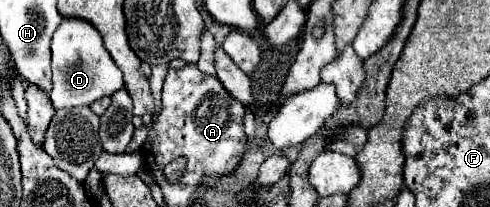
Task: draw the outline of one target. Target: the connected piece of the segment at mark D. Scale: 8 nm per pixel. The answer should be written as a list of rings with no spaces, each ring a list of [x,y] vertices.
[[[65,17],[57,31],[53,33],[51,43],[53,53],[53,89],[51,89],[51,103],[55,109],[63,107],[81,107],[91,105],[101,97],[113,95],[117,89],[123,87],[121,71],[115,67],[109,51],[103,45],[103,39],[95,27],[77,17]]]

